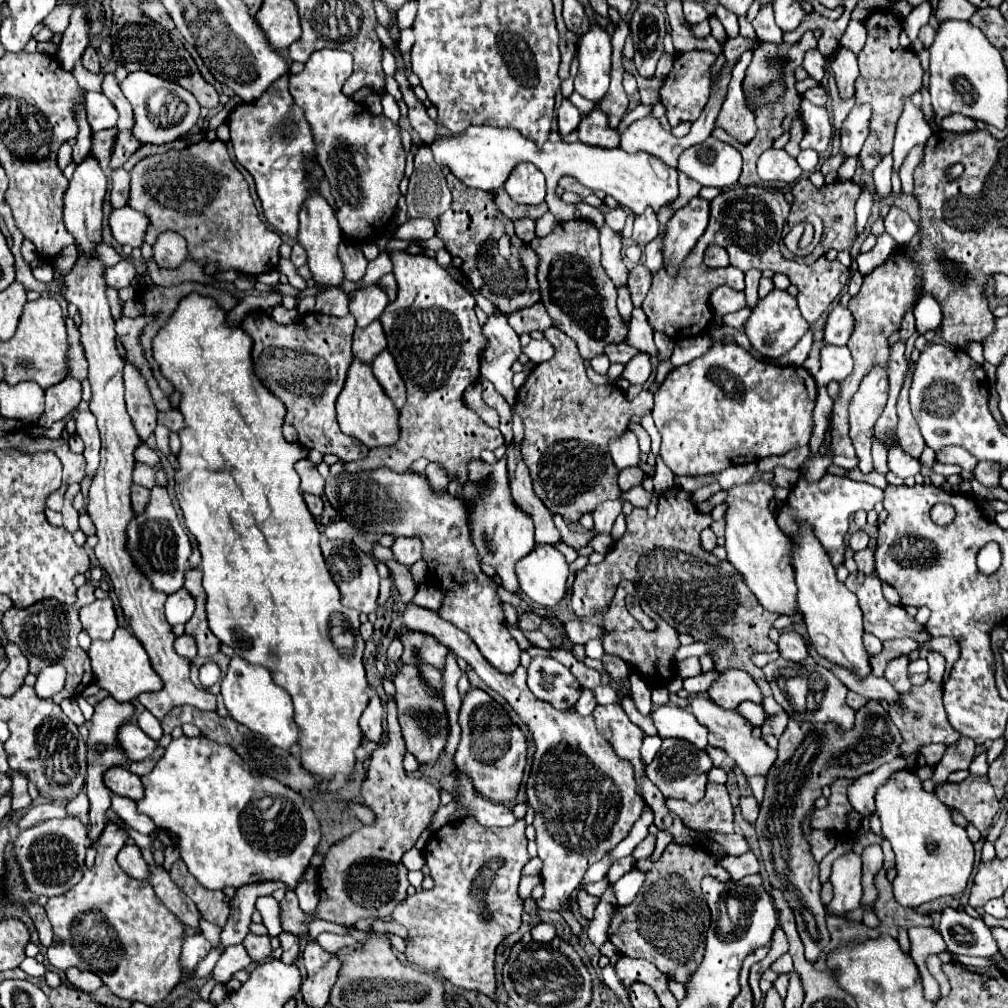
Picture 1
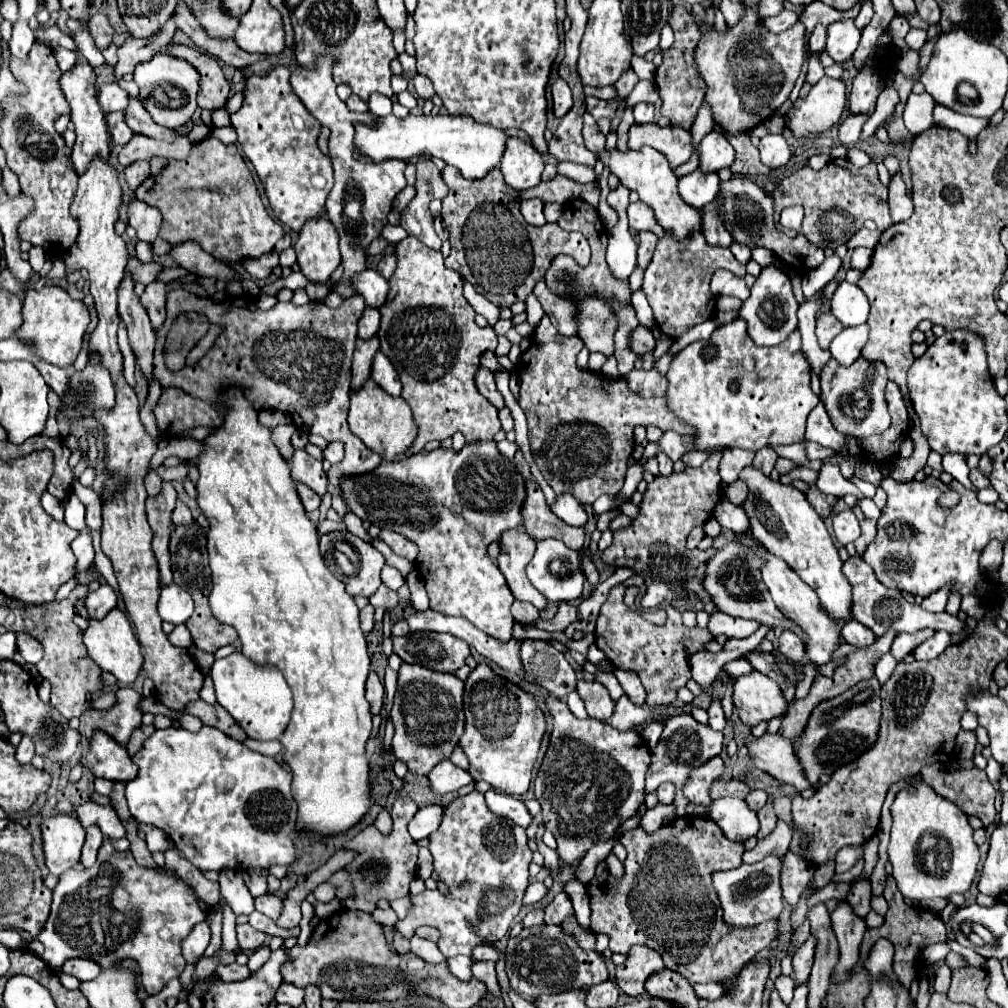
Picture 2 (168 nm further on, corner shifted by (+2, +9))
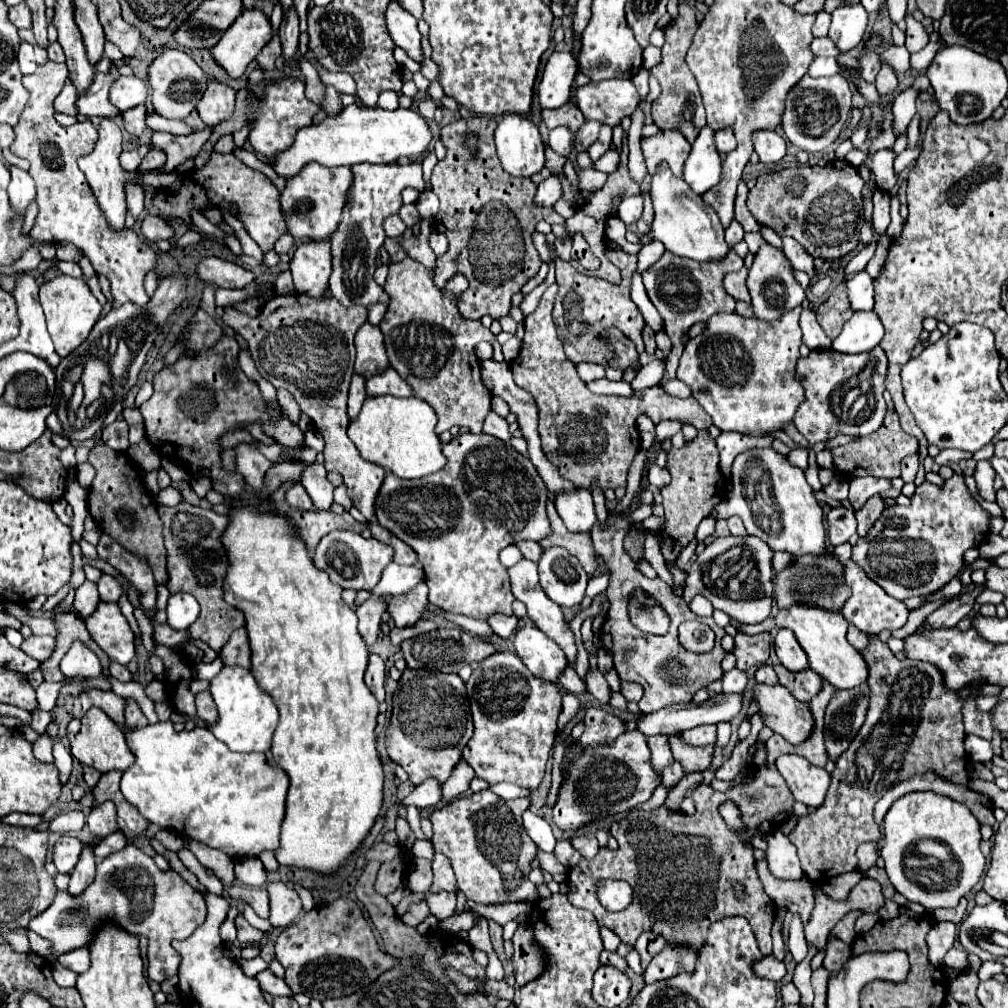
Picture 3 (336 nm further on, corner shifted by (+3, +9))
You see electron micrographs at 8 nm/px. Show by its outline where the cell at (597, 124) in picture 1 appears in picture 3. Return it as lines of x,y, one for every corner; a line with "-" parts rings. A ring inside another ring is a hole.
570,102
566,106
560,106
554,110
542,110
542,120
550,130
558,128
558,126
566,126
574,136
578,134
580,126
586,122
584,114

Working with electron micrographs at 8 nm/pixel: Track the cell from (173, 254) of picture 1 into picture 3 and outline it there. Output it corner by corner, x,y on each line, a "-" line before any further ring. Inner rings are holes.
206,256
196,264
196,274
204,282
214,282
220,288
244,288
254,280
254,274
234,262

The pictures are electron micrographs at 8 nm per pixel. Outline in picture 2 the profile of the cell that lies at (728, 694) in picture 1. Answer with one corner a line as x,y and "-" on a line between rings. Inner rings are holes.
751,672
735,680
733,700
739,718
749,728
755,728
759,722
769,722
771,718
783,718
789,706
779,684
759,672

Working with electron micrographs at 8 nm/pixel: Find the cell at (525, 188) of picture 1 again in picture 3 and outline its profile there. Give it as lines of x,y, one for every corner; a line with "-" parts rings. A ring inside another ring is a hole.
504,116
494,136
498,158
510,176
530,178
544,168
544,144
538,126
528,116

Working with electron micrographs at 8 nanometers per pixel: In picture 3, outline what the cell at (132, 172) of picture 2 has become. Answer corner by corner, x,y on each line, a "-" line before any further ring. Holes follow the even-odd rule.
152,146
150,148
150,152
144,156
144,160
142,160
142,164
140,164
140,172
148,172
148,170
158,170
160,166
164,166
164,162
166,162
166,154
160,150
160,148
156,148
156,146

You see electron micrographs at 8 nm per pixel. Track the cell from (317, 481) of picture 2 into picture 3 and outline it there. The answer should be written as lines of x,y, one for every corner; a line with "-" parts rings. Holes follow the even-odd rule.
314,462
314,464
306,466
304,472
302,472
302,480
300,482
306,488
306,492
310,494
316,510
328,510
330,508
334,486
328,482
326,470
324,470
322,464

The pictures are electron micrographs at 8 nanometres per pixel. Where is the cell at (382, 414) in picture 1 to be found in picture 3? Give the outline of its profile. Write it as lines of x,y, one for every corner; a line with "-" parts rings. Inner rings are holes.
368,396
360,414
350,420
348,436
368,462
380,464
398,478
422,478
446,464
434,426
436,414
424,400

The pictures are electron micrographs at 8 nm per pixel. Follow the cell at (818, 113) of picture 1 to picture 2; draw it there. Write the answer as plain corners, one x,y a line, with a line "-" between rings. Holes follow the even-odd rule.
809,52
809,54
811,56
807,58
807,80
809,80
809,84
815,84
819,78
825,76
825,68
823,68
817,52

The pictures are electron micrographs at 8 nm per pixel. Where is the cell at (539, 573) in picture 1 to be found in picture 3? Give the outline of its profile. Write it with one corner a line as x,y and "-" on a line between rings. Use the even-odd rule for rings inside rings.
562,546
544,548
538,560
540,586
546,596
562,608
574,608
582,602
588,574
580,568
580,562

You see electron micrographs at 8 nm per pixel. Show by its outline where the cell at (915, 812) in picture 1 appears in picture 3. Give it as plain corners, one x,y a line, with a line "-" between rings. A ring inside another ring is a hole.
912,792
912,794
898,798
892,804
892,808
888,810
888,814
884,818
884,846
880,850
880,856
886,860
886,872
888,872
892,886
906,900
918,902
926,910
954,908
960,902
960,898
966,896
982,876
986,860
978,848
980,840
982,840
980,838
980,824
962,802
956,802
948,796
940,796
936,792
-
924,838
944,842
944,846
948,846
952,850
952,854
956,854
956,860
960,862
960,870
958,872
940,872
940,880
938,880
938,876
934,876
936,874
934,870
926,870
926,868
912,870
912,872
908,870
908,876
906,876
906,872
904,872
906,852
904,850
906,848
910,850
912,844
916,844
-
956,874
958,874
958,884
956,884
-
910,878
916,878
916,880
910,880
-
920,882
924,882
924,886
-
926,886
954,886
954,888
928,890

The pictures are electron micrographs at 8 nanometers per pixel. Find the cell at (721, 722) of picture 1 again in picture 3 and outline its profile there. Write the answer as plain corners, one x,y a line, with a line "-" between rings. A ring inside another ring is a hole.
796,754
778,756
776,768
798,802
804,802
812,808
824,802
824,794
830,782
830,774
824,768
816,768
806,758

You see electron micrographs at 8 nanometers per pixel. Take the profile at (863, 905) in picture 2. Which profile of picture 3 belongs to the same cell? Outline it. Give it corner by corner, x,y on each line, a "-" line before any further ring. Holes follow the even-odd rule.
852,910
852,912
848,912
848,914
832,928
832,934
838,936
838,938
842,938
846,944
852,944
854,936
856,936
856,932
854,932
854,922
856,922
856,918
862,916
862,914
864,914
862,910

